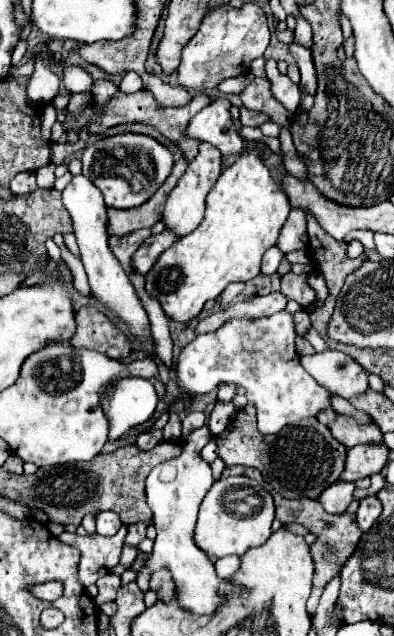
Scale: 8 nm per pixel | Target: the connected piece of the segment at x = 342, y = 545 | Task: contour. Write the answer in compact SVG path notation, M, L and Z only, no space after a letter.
M270 490L275 503L275 517L279 521L295 521L305 525L313 535L317 535L315 543L311 545L311 553L313 553L313 561L315 561L315 581L313 581L313 591L311 597L307 601L307 609L313 615L315 607L319 603L319 597L323 593L325 583L331 581L331 575L335 575L335 571L341 571L343 563L347 561L347 555L351 555L351 551L355 551L359 539L361 539L361 531L355 523L355 515L329 515L319 503L317 499L285 499L274 490Z

